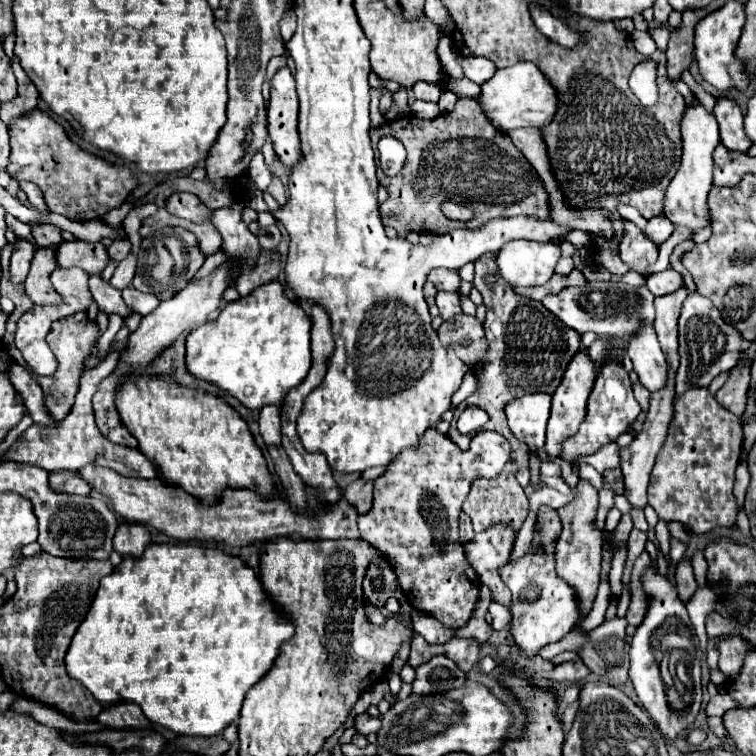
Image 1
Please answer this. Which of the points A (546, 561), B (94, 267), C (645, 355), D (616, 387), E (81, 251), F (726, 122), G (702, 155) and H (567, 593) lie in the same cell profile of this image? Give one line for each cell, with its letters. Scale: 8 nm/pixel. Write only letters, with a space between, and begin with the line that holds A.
A H
B E
C
D
F
G

